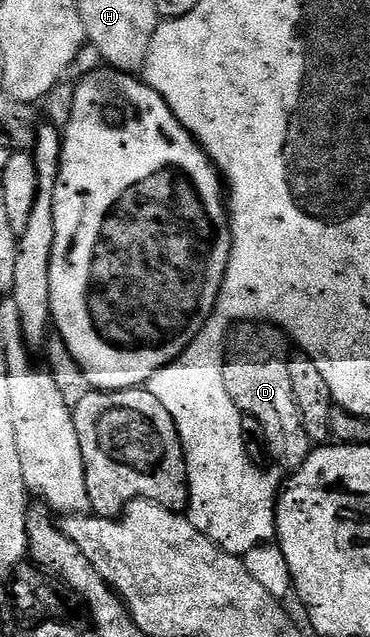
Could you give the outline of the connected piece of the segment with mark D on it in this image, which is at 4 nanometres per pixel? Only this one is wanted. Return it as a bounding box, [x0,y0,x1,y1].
[223,320,313,471]

